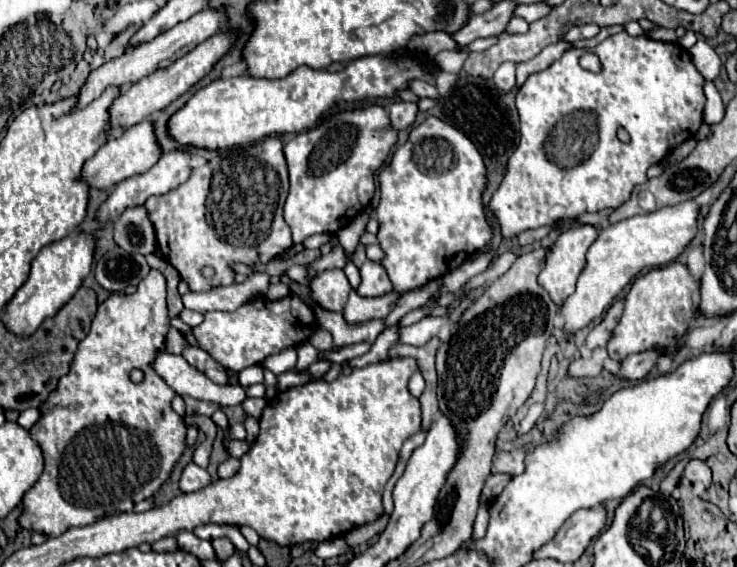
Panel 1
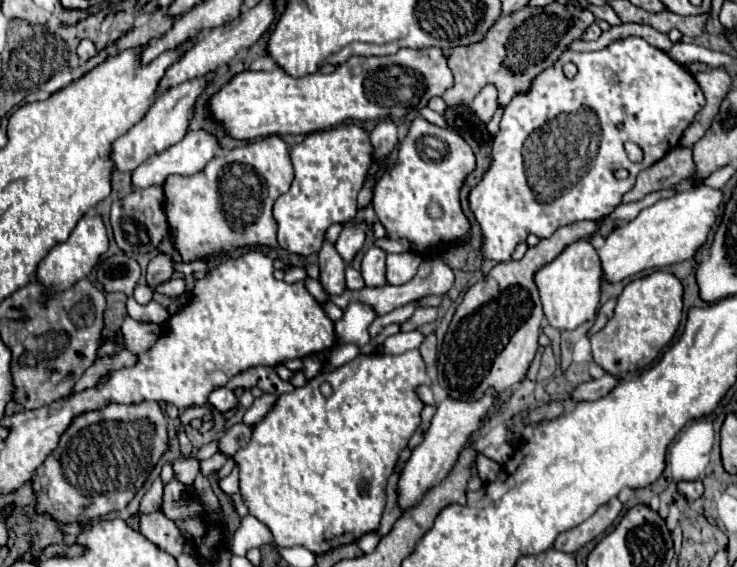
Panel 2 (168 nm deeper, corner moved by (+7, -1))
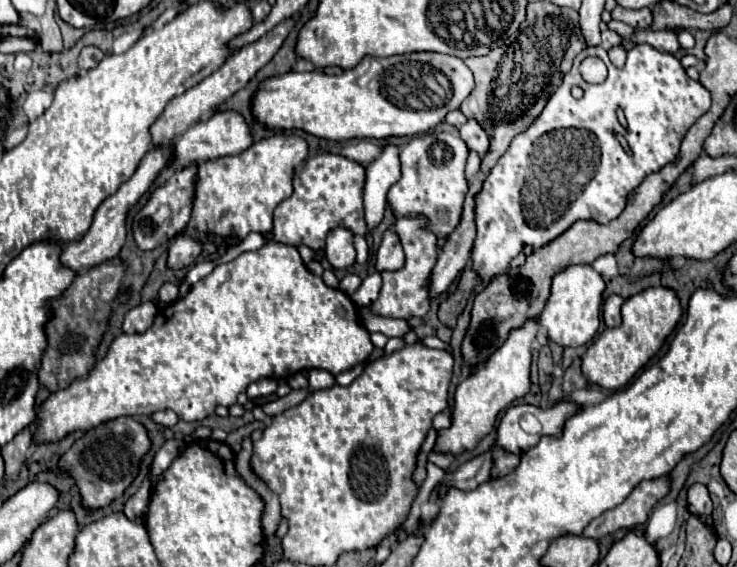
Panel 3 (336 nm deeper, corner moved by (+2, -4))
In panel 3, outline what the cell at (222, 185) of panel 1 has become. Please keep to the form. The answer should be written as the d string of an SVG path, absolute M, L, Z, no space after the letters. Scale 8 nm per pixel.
M278 133L272 137L266 137L258 143L254 143L250 149L246 149L240 155L226 155L218 157L214 161L200 163L198 167L198 181L196 181L196 197L194 197L194 207L192 207L192 219L188 227L212 233L212 235L238 235L246 237L248 233L266 233L272 231L272 213L278 203L288 199L292 195L292 177L294 177L294 167L304 163L308 157L308 143L298 137L298 135L286 135Z

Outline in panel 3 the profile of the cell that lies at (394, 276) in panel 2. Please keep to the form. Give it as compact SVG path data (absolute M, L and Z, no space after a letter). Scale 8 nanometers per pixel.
M380 273L369 274L366 279L363 279L362 285L351 296L351 299L358 307L370 305L372 304L370 302L374 302L378 298L380 288Z

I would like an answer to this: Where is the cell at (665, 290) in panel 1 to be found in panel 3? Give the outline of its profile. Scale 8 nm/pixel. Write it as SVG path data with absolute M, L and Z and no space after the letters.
M650 287L622 305L622 325L606 329L586 351L582 359L584 377L602 389L624 387L664 345L682 317L682 307L672 289Z

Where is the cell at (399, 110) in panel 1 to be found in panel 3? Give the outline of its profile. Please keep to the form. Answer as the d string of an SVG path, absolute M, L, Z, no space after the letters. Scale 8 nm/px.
M384 147L380 159L366 167L366 187L364 187L364 213L368 229L374 229L384 215L388 189L400 179L398 147Z

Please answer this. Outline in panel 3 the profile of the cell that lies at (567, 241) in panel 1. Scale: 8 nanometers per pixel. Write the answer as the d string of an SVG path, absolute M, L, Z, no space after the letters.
M570 265L560 271L552 281L552 293L540 313L540 325L548 331L548 337L560 347L580 347L588 343L600 327L600 307L602 307L602 277L588 265Z

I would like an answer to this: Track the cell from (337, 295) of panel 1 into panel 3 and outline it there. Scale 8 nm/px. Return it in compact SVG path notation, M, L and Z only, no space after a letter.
M336 227L330 231L326 239L326 259L334 269L348 269L354 265L356 249L354 249L354 233L346 231L344 227Z

